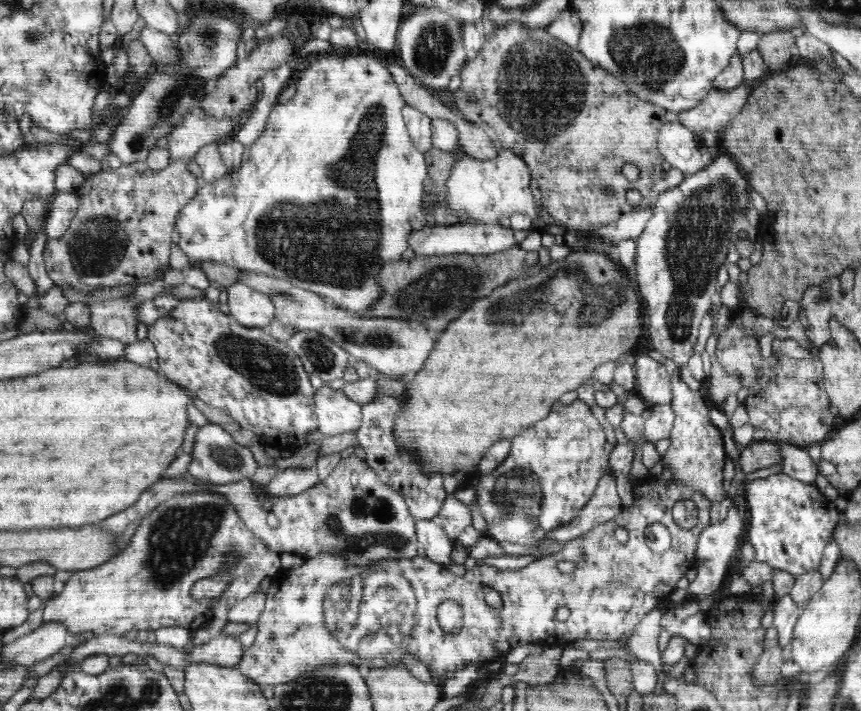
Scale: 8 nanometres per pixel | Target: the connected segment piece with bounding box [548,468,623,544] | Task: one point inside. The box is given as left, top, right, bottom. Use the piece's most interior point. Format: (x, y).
(605, 504)

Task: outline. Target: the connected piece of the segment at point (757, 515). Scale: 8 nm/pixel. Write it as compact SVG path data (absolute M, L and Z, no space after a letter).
M785 472L747 482L744 493L749 512L742 542L752 544L756 553L755 558L772 565L772 569L792 573L795 579L809 570L818 569L824 547L829 540L833 540L832 534L840 524L840 510L835 501L828 499L814 483L796 480Z

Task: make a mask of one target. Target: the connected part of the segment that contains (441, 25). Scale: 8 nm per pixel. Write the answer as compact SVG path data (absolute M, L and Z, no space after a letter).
M418 7L412 15L401 21L395 44L398 44L402 68L406 69L408 75L414 77L416 83L432 92L449 90L450 78L459 75L463 64L469 59L459 29L462 22L449 15L444 9L428 7Z

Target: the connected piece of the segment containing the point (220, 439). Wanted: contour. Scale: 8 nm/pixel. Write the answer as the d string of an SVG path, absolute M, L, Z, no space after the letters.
M215 423L204 425L196 432L192 458L194 460L188 468L191 476L198 481L205 480L215 485L248 481L258 467L252 452L247 447L236 443L234 438L222 426Z

